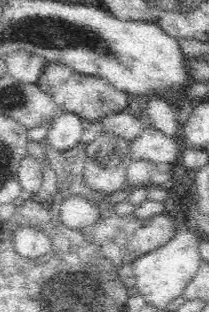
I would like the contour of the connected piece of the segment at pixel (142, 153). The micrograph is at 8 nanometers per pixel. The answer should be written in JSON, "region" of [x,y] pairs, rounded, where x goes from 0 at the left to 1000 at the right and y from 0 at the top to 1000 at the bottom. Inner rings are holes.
{"region":[[[699,407],[689,429],[627,458],[622,506],[636,519],[722,519],[727,526],[828,526],[852,535],[866,471],[852,446],[804,442],[742,410]]]}

